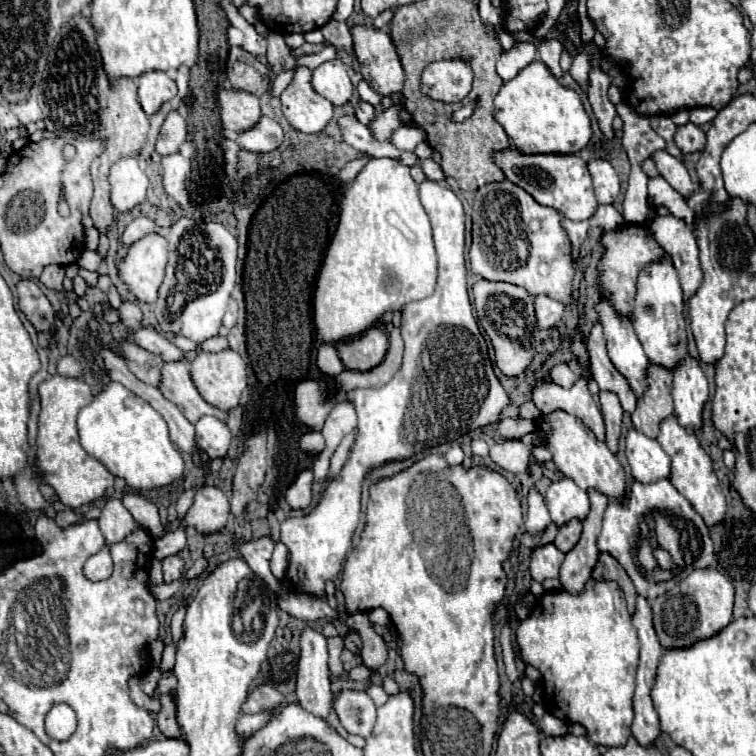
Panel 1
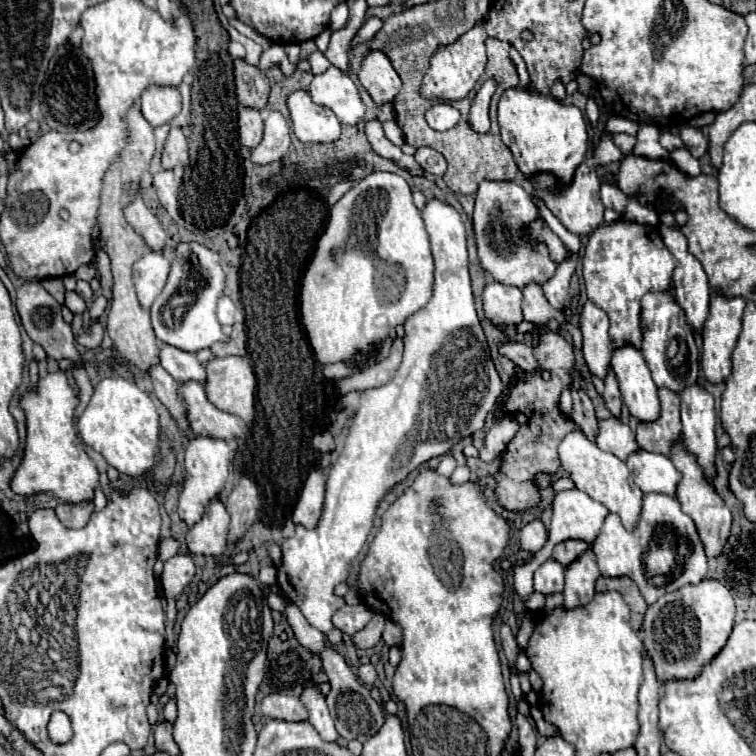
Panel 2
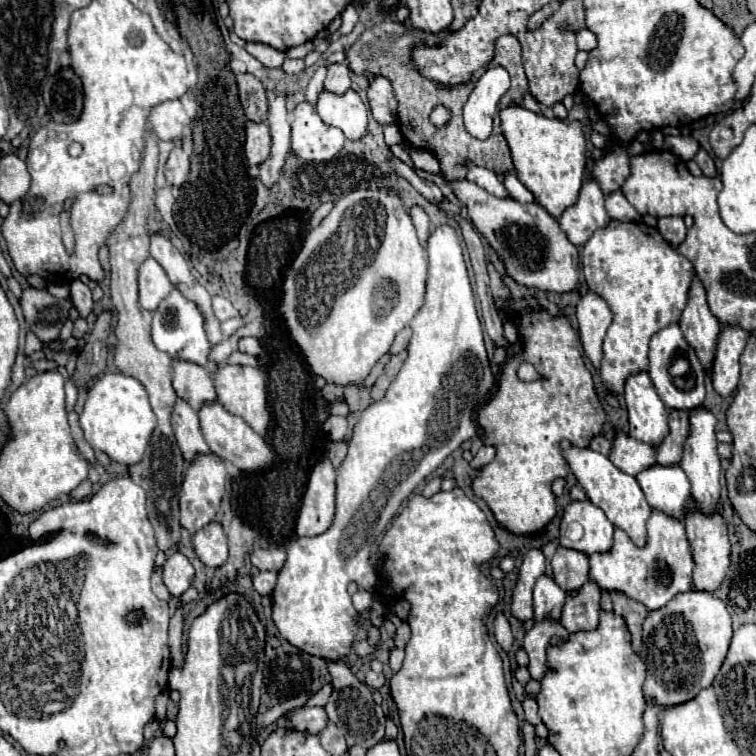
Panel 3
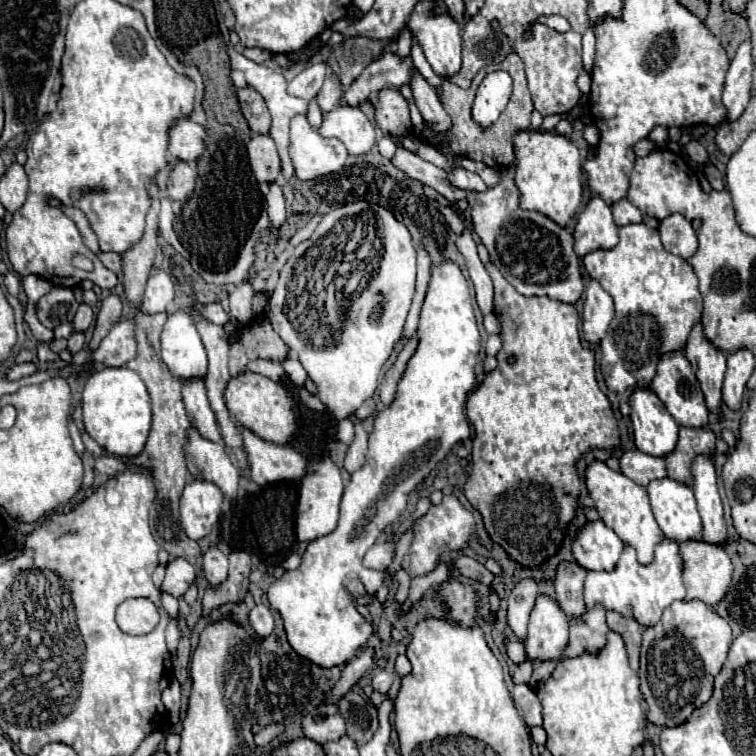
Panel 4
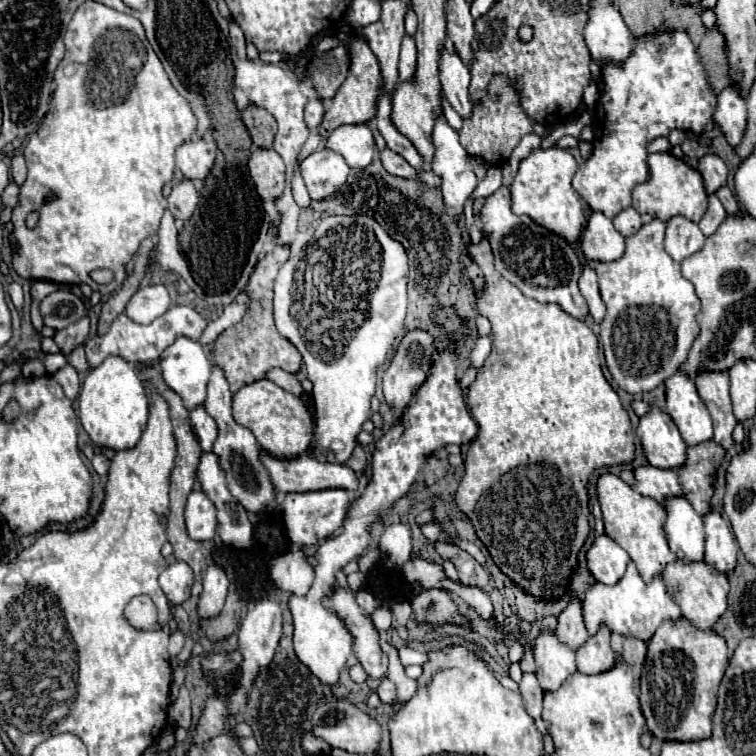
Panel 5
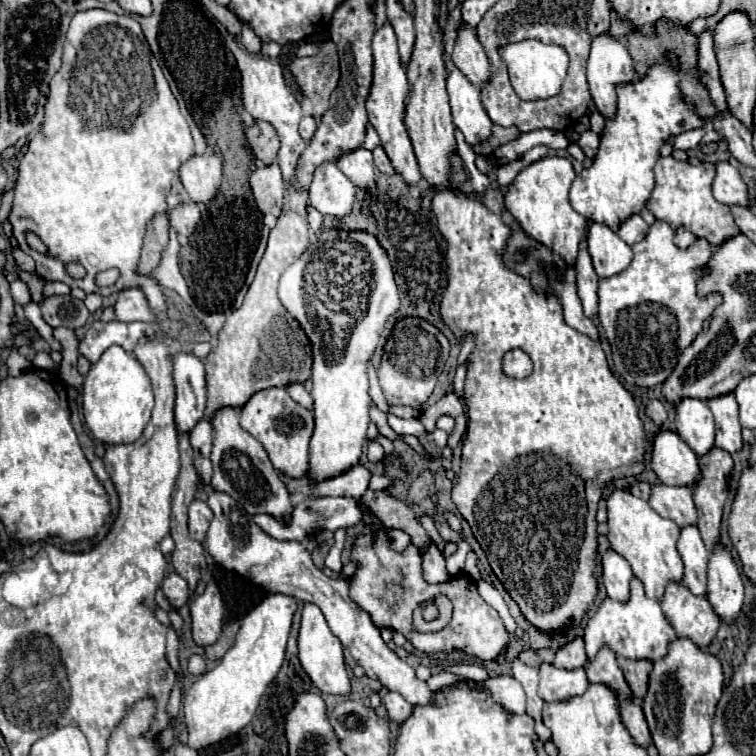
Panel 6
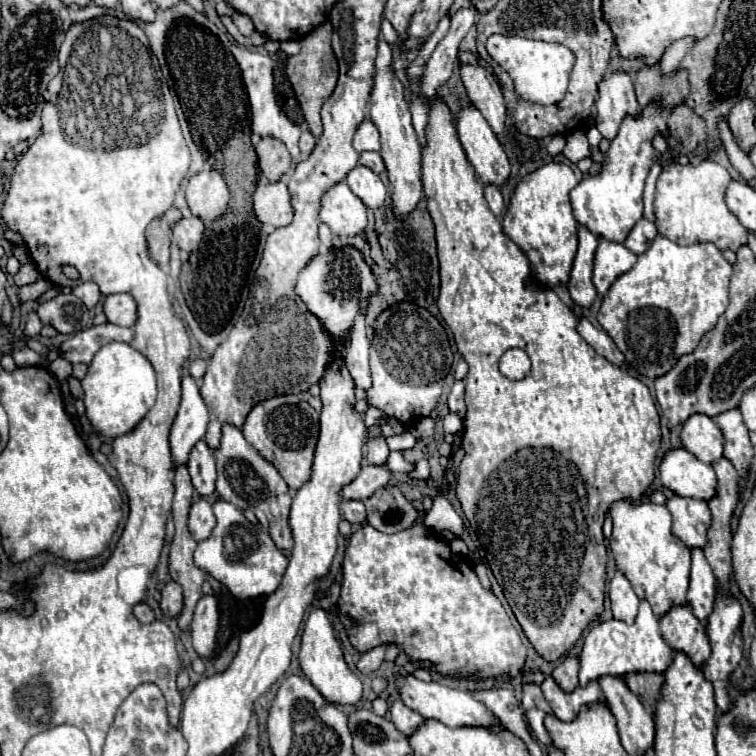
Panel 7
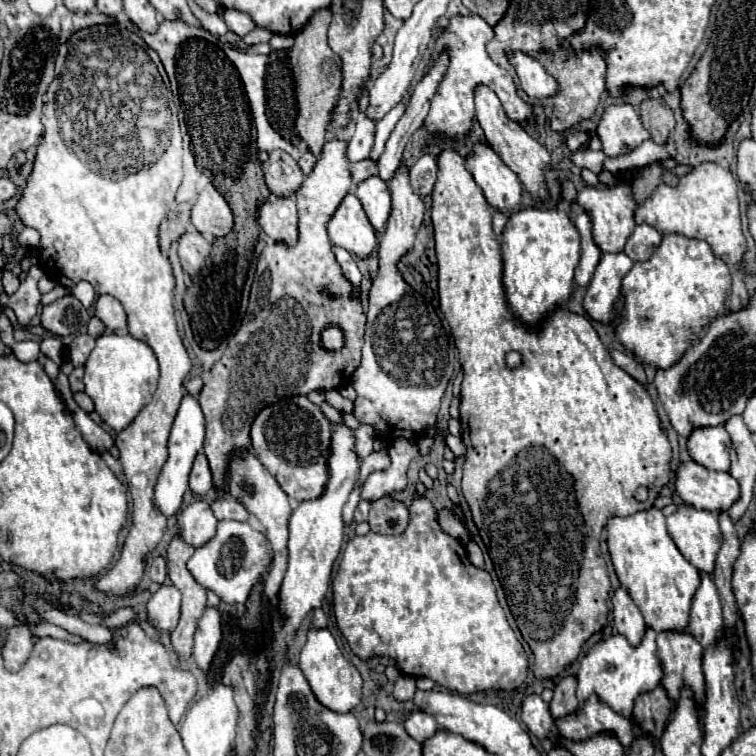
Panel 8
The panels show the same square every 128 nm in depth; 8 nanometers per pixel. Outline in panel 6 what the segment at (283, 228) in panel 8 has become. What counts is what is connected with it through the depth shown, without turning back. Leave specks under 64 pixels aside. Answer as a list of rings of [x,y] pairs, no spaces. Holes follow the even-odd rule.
[[[278,164],[258,166],[250,176],[250,188],[262,214],[274,214],[276,218],[282,214],[284,180]]]

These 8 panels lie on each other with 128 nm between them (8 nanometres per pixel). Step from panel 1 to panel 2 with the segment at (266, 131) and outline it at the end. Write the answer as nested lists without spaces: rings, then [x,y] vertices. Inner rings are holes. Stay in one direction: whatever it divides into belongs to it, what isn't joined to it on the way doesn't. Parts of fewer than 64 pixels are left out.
[[[274,110],[266,112],[266,124],[264,124],[264,138],[262,142],[250,152],[250,160],[256,166],[272,164],[276,160],[282,160],[290,146],[290,126],[286,118]]]

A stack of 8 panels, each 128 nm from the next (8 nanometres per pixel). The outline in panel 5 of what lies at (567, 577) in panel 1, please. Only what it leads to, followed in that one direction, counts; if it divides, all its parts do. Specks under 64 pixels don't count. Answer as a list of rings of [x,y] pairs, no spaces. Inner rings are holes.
[[[602,626],[596,636],[588,638],[588,642],[578,648],[576,664],[582,674],[598,674],[614,668],[616,656],[610,648],[610,630],[606,626]]]

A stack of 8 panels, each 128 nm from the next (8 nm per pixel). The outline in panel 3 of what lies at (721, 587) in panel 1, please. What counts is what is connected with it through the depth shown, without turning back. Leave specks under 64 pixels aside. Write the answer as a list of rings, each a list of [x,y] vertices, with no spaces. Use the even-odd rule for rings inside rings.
[[[684,592],[644,620],[640,658],[646,664],[644,696],[660,708],[684,704],[714,682],[732,638],[732,620],[720,598],[710,592]]]

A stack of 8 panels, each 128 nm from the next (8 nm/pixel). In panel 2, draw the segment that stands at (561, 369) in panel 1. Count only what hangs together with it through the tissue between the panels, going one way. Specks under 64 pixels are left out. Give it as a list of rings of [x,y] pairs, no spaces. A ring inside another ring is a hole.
[[[506,340],[500,344],[500,354],[510,358],[516,366],[520,366],[524,372],[536,372],[538,364],[534,360],[534,354],[530,350],[528,344],[524,342],[518,342],[518,340]],[[572,388],[572,420],[582,428],[586,438],[590,442],[596,442],[598,434],[598,418],[594,414],[592,400],[584,390],[574,390]]]

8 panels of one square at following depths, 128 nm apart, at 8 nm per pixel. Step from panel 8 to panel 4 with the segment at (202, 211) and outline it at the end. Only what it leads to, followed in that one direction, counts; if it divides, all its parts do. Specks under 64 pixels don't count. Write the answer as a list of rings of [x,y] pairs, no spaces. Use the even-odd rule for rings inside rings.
[[[182,118],[170,130],[168,152],[178,160],[198,162],[202,158],[202,152],[206,150],[206,140],[206,130],[200,124],[192,122],[190,118]]]

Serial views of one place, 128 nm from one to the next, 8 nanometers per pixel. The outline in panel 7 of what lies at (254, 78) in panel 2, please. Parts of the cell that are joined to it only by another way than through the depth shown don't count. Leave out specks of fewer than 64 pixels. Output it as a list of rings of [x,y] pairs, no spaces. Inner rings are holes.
[[[262,138],[256,146],[260,172],[268,182],[280,180],[284,174],[294,170],[294,164],[290,160],[290,152],[286,152],[286,146],[276,138]]]

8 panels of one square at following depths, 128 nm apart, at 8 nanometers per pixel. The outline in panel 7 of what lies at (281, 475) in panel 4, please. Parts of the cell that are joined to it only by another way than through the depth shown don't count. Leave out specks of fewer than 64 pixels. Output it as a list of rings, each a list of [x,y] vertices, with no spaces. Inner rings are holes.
[[[368,464],[368,466],[364,466],[360,470],[356,480],[350,482],[342,490],[342,496],[344,496],[344,500],[366,500],[376,490],[388,486],[390,478],[392,478],[392,472],[386,466],[372,466],[372,464]]]

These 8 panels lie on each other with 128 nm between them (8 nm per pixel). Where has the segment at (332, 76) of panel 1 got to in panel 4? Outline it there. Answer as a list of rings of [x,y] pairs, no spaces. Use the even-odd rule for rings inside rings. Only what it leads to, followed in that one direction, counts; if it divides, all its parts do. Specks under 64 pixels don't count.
[[[338,106],[324,114],[320,134],[326,138],[338,138],[346,146],[350,156],[362,156],[376,144],[374,126],[360,108]]]

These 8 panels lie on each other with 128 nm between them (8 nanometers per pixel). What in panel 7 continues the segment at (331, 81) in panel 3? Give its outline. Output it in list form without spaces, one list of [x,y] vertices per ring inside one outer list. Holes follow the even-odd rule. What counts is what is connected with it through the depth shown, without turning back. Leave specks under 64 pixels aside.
[[[304,130],[302,136],[300,136],[300,152],[302,152],[302,158],[310,156],[310,152],[314,150],[314,144],[316,144],[316,138],[308,130]]]

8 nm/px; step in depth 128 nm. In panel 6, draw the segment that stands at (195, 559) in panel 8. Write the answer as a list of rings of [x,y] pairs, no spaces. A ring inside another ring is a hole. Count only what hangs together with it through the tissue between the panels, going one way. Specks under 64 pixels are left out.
[[[214,492],[208,498],[208,506],[214,512],[214,520],[206,532],[204,550],[214,558],[216,564],[220,564],[224,570],[236,572],[254,586],[260,586],[268,592],[280,592],[290,594],[302,602],[316,604],[322,614],[326,616],[326,622],[334,636],[350,650],[354,660],[366,670],[366,674],[374,680],[380,680],[382,686],[386,686],[392,692],[398,692],[404,696],[406,702],[412,706],[426,706],[434,704],[434,690],[428,688],[428,684],[420,678],[416,678],[414,668],[408,666],[404,660],[400,660],[380,638],[380,630],[372,624],[370,616],[350,600],[348,596],[348,582],[340,578],[330,578],[322,570],[318,570],[310,558],[310,552],[300,542],[288,542],[288,540],[276,540],[262,532],[260,526],[254,524],[252,516],[228,494]]]

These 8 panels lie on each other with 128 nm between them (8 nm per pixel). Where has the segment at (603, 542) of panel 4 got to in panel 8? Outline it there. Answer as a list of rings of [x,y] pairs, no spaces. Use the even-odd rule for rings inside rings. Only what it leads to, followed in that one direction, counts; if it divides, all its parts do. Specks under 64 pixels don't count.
[[[618,588],[612,598],[612,616],[614,626],[630,644],[642,642],[642,632],[646,632],[646,622],[638,610],[638,606],[632,602],[628,592],[624,588]]]

